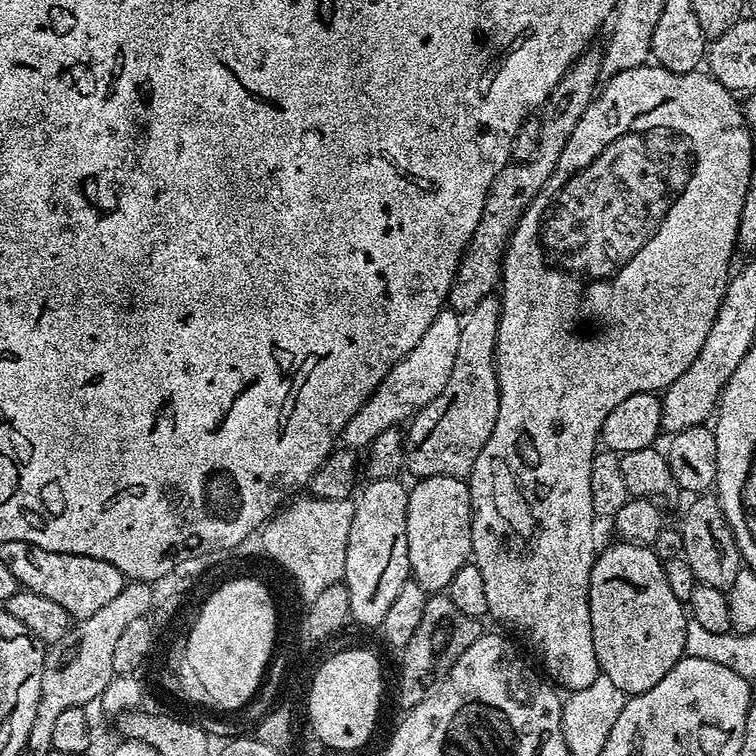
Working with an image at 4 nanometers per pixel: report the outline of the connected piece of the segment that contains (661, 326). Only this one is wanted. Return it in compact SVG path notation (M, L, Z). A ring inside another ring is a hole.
M645 66L619 72L618 75L611 77L605 84L608 85L605 88L603 85L599 89L598 95L593 99L590 107L582 114L578 126L574 126L574 134L570 134L570 142L566 142L566 146L562 150L562 158L558 158L558 166L554 166L554 174L550 174L544 189L537 194L534 202L530 202L530 206L522 214L518 226L512 231L512 237L508 240L508 249L504 255L504 267L498 285L498 299L500 302L500 321L496 327L496 377L500 387L498 422L494 422L494 430L490 434L486 446L482 446L482 450L474 462L472 475L468 480L468 489L472 492L471 559L478 566L478 570L482 570L482 587L486 590L486 606L489 613L493 617L496 615L504 624L513 624L528 639L529 646L540 655L540 660L544 663L545 668L543 668L543 671L561 689L568 688L567 691L569 693L577 692L586 686L590 686L590 682L594 682L594 678L601 675L600 663L594 654L594 638L590 630L590 602L588 601L590 570L594 566L598 555L595 524L597 521L594 519L592 503L590 502L590 466L592 465L592 457L598 448L600 427L602 422L606 422L606 414L610 414L610 410L614 410L614 406L618 406L618 402L624 401L625 398L630 398L630 394L638 394L639 392L659 393L661 390L671 386L674 378L678 378L678 374L685 372L690 366L690 362L694 362L694 358L698 358L698 350L702 350L702 342L706 342L706 334L710 334L710 326L714 326L714 318L718 314L718 306L724 300L728 277L734 268L732 255L738 252L742 202L746 202L746 190L750 186L750 174L754 171L754 164L752 164L754 138L748 133L748 125L744 123L744 113L741 105L733 92L726 86L719 84L711 74L705 74L700 70L695 72L668 72L665 68L659 66Z

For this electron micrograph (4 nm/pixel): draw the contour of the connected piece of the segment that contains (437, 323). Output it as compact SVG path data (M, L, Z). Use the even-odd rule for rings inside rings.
M442 310L436 315L434 322L430 322L430 330L422 334L418 346L414 346L410 354L406 354L392 367L390 374L382 378L376 392L370 394L370 398L354 414L354 418L346 422L342 433L343 447L353 450L367 449L374 442L374 438L382 434L382 430L390 430L411 421L417 412L421 412L426 405L434 402L434 398L438 398L438 394L442 394L450 379L450 370L454 370L461 319L461 313L451 310Z

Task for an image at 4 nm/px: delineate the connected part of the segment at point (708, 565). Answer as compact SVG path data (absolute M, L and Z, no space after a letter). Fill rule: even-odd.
M700 494L693 500L696 501L685 510L684 521L680 524L683 558L699 583L727 590L734 582L734 578L738 578L742 567L736 539L715 495Z

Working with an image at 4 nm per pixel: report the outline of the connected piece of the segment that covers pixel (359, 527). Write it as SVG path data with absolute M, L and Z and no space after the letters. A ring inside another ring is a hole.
M399 479L374 480L365 483L364 493L355 497L356 509L350 525L349 541L346 544L345 572L342 579L349 592L351 619L365 624L368 628L379 629L384 623L390 605L398 595L398 590L410 578L408 570L408 547L406 546L406 510L408 509L408 488L400 485Z

